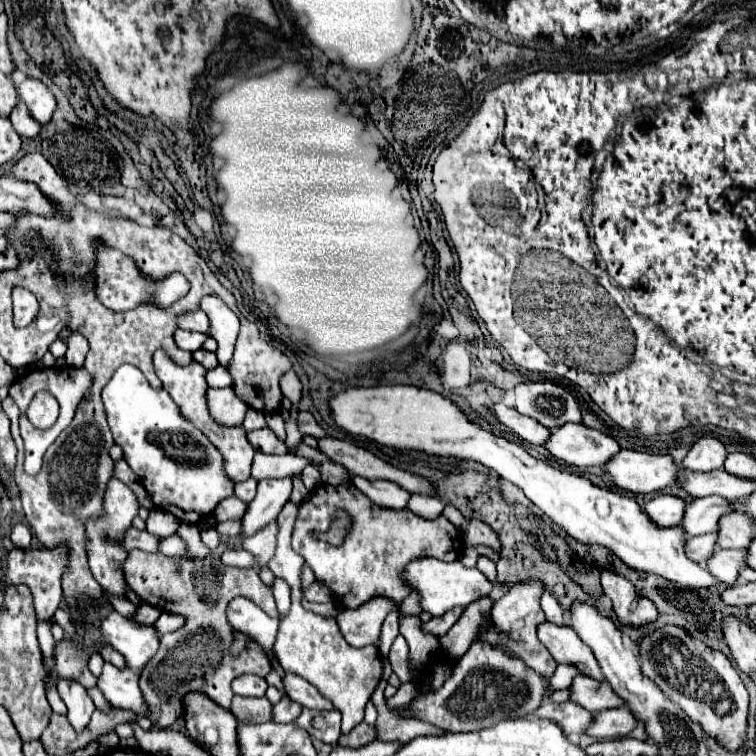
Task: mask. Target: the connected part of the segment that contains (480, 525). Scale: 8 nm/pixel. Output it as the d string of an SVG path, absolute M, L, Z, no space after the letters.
M469 520L471 524L467 526L465 530L465 536L463 536L463 546L477 546L477 544L485 544L485 546L491 546L493 550L501 548L501 542L499 542L499 534L485 522L481 520Z

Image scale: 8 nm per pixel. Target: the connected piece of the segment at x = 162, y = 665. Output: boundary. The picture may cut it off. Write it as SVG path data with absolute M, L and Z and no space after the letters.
M141 550L129 552L129 576L127 586L145 600L147 604L169 610L173 614L183 614L187 618L183 626L183 644L169 644L165 652L159 652L141 672L141 690L149 702L149 710L155 728L169 728L183 716L181 696L189 690L205 692L223 708L231 706L233 690L231 682L241 674L265 676L269 672L267 658L261 654L259 646L251 642L237 658L229 658L229 622L225 620L225 608L231 598L245 596L263 608L269 616L277 616L277 606L273 592L261 582L253 568L233 568L225 566L221 560L211 556L201 560L189 558L169 558L165 554L147 554Z

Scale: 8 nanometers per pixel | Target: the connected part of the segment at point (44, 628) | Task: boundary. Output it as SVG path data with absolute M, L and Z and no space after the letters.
M39 620L39 646L45 652L45 662L49 668L53 668L53 634L51 634L53 620Z

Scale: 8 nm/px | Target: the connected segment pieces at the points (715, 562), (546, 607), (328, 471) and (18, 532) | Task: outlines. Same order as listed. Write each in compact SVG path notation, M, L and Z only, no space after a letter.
M717 550L707 562L707 570L725 584L735 584L741 568L747 566L747 550Z
M545 591L543 598L541 598L541 608L543 608L543 612L545 612L547 620L551 620L551 622L561 622L563 610L561 610L561 606L559 606L557 598L548 591Z
M323 462L323 464L321 464L321 478L323 478L325 484L333 484L333 486L349 480L347 470L345 470L343 466L331 464L331 462Z
M23 524L13 526L13 532L11 532L9 538L11 538L11 542L13 542L17 548L29 548L29 544L31 544L31 532L29 532L29 528L23 526Z

